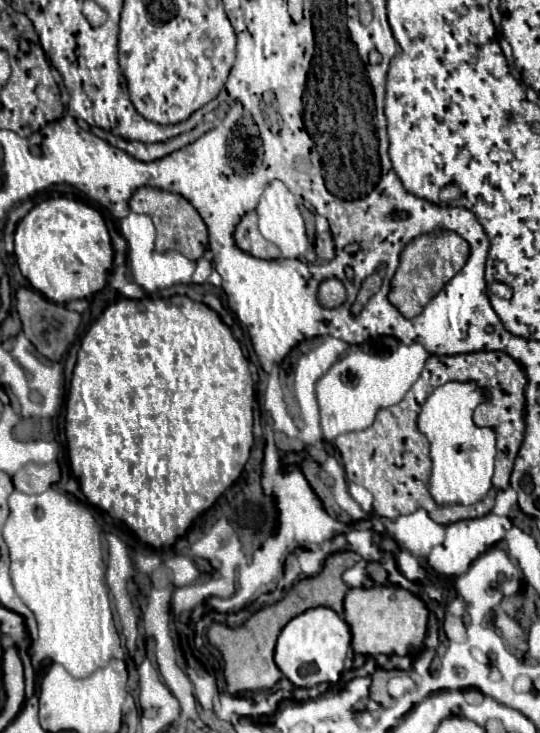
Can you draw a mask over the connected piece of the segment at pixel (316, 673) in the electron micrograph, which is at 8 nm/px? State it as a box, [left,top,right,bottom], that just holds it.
[275,606,351,688]

